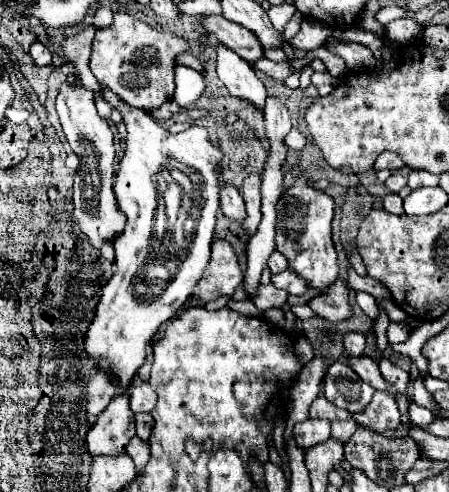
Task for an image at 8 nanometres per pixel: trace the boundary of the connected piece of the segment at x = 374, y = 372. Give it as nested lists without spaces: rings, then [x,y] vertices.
[[[346,354],[346,358],[348,358],[348,366],[360,376],[360,380],[364,380],[366,384],[370,384],[376,390],[394,392],[394,388],[382,378],[378,364],[374,360],[368,360],[366,356],[350,356],[350,354]]]

